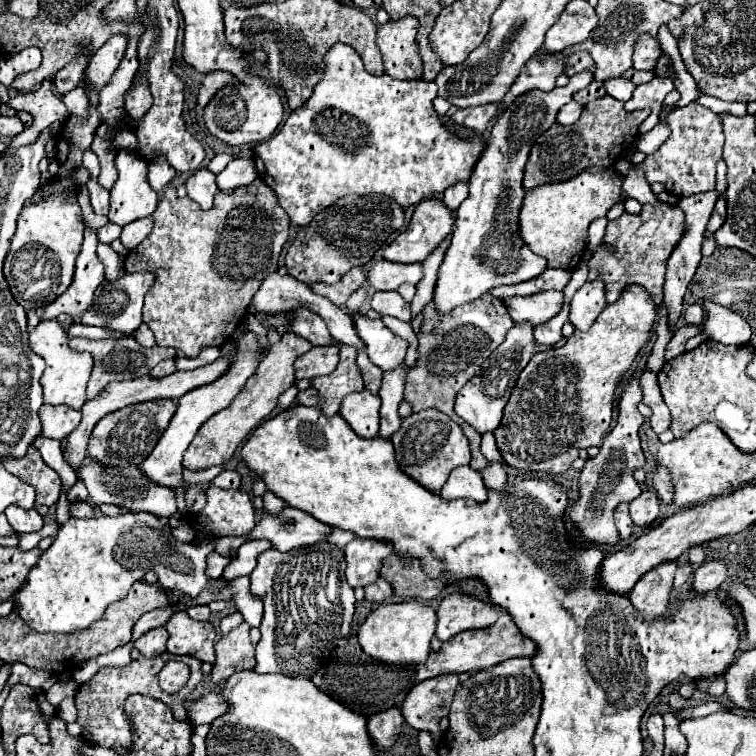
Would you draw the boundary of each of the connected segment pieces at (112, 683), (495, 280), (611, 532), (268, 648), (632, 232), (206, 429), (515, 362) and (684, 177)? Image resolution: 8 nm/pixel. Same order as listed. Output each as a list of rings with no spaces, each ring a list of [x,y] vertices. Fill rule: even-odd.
[[[161,653],[159,657],[141,657],[137,661],[131,661],[131,665],[127,667],[103,667],[99,669],[87,683],[79,685],[77,695],[75,695],[75,703],[77,703],[77,723],[83,727],[83,739],[91,745],[101,745],[101,747],[109,747],[109,749],[131,749],[131,727],[129,727],[129,719],[123,711],[123,703],[129,695],[133,693],[141,693],[141,695],[151,695],[155,699],[161,699],[163,703],[167,703],[175,717],[179,721],[187,719],[187,705],[189,705],[189,695],[195,691],[195,687],[201,683],[203,673],[201,673],[201,661],[191,657],[191,655],[183,655],[183,657],[175,657],[171,653]],[[171,661],[183,661],[191,667],[191,679],[187,681],[187,689],[181,689],[179,693],[165,693],[161,691],[159,683],[157,683],[157,675],[161,671],[161,667]]]
[[[581,71],[573,75],[565,87],[555,87],[553,91],[527,91],[493,121],[485,149],[469,179],[469,197],[457,209],[451,245],[439,267],[433,293],[435,311],[439,315],[447,315],[455,307],[483,297],[493,287],[529,281],[547,267],[547,261],[535,255],[519,235],[519,207],[525,195],[523,167],[527,165],[531,143],[555,123],[559,109],[573,99],[573,93],[585,89],[591,81],[593,73]]]
[[[639,375],[631,377],[621,401],[619,401],[619,417],[613,431],[603,439],[603,445],[599,447],[599,455],[589,459],[579,473],[579,497],[571,507],[571,523],[577,527],[577,533],[591,545],[607,545],[613,547],[621,541],[613,511],[621,503],[629,503],[635,497],[641,495],[639,483],[633,479],[633,471],[645,465],[645,455],[639,445],[639,427],[643,423],[643,415],[637,411],[637,403],[641,401],[641,387],[639,387]]]
[[[331,543],[313,545],[309,549],[301,547],[301,549],[295,549],[289,553],[269,549],[259,555],[257,567],[253,569],[253,573],[249,577],[251,577],[251,593],[257,599],[263,599],[263,605],[265,605],[263,621],[259,625],[261,639],[255,645],[255,657],[257,657],[255,671],[257,673],[283,673],[287,677],[311,679],[323,665],[323,655],[327,651],[327,645],[323,641],[323,639],[327,639],[327,635],[323,631],[335,629],[335,631],[347,631],[347,637],[351,635],[351,621],[353,621],[353,613],[355,613],[355,595],[353,595],[353,589],[347,587],[347,581],[345,581],[343,551]]]
[[[645,205],[639,215],[623,213],[619,219],[609,221],[605,243],[615,247],[615,253],[597,249],[589,259],[589,279],[601,279],[605,283],[607,303],[615,303],[623,287],[631,283],[643,285],[657,305],[663,301],[663,281],[667,271],[667,259],[673,247],[683,235],[683,211],[679,207],[649,207]]]
[[[293,331],[277,337],[277,341],[273,341],[267,349],[267,355],[263,357],[257,373],[247,381],[247,385],[233,399],[233,403],[227,409],[215,413],[199,427],[195,439],[185,451],[183,465],[189,469],[205,469],[211,465],[225,463],[235,453],[235,449],[247,439],[247,435],[277,407],[279,395],[287,391],[295,381],[295,359],[299,359],[299,355],[305,355],[311,347],[313,345],[307,343],[307,339],[299,339],[299,335],[295,335]]]
[[[521,323],[515,325],[505,341],[495,349],[495,353],[487,359],[487,363],[483,365],[481,373],[475,375],[475,379],[471,379],[457,395],[455,399],[455,413],[459,417],[463,417],[473,429],[477,429],[479,433],[483,431],[495,431],[501,423],[503,417],[503,407],[509,401],[509,395],[517,383],[519,373],[525,369],[525,365],[529,363],[531,355],[541,351],[543,347],[537,347],[533,341],[533,327],[529,323]]]
[[[693,101],[687,107],[675,107],[675,105],[663,107],[659,119],[667,121],[671,135],[655,153],[647,155],[645,161],[639,165],[639,169],[645,173],[647,183],[649,185],[663,183],[665,189],[675,193],[679,199],[693,193],[705,193],[715,189],[715,167],[717,161],[723,159],[723,143],[725,143],[721,117],[711,109]]]

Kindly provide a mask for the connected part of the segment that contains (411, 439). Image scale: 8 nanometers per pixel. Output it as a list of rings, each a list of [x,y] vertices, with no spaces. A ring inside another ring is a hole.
[[[437,409],[411,413],[407,419],[403,419],[401,429],[391,437],[391,443],[395,447],[395,459],[399,461],[401,471],[431,493],[439,493],[449,473],[455,467],[467,465],[471,459],[469,441],[463,435],[461,427],[455,421],[451,421],[449,415]]]

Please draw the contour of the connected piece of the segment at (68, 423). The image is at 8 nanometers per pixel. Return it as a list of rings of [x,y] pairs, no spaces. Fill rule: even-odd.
[[[43,405],[43,409],[39,409],[39,419],[41,419],[41,427],[43,427],[41,433],[45,437],[63,441],[79,425],[81,411],[75,411],[67,405],[59,405],[59,407]]]

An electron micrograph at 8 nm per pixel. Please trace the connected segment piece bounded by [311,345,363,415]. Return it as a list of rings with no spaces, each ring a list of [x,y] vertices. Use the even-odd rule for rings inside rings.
[[[341,345],[341,361],[337,369],[327,377],[317,377],[311,381],[313,387],[319,391],[319,397],[321,397],[319,409],[325,415],[335,415],[341,407],[341,401],[349,393],[363,391],[363,379],[355,363],[355,357],[357,357],[355,347]]]

